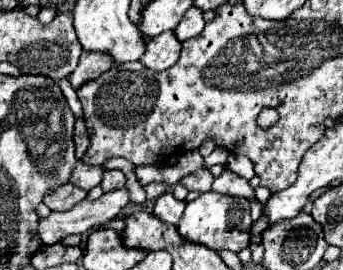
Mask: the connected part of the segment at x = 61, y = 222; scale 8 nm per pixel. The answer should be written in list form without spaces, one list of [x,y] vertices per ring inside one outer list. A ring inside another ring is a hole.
[[[127,188],[107,192],[99,200],[83,200],[67,212],[51,212],[49,218],[39,220],[39,238],[43,244],[63,242],[71,234],[87,234],[99,224],[111,220],[121,208],[129,204]]]

